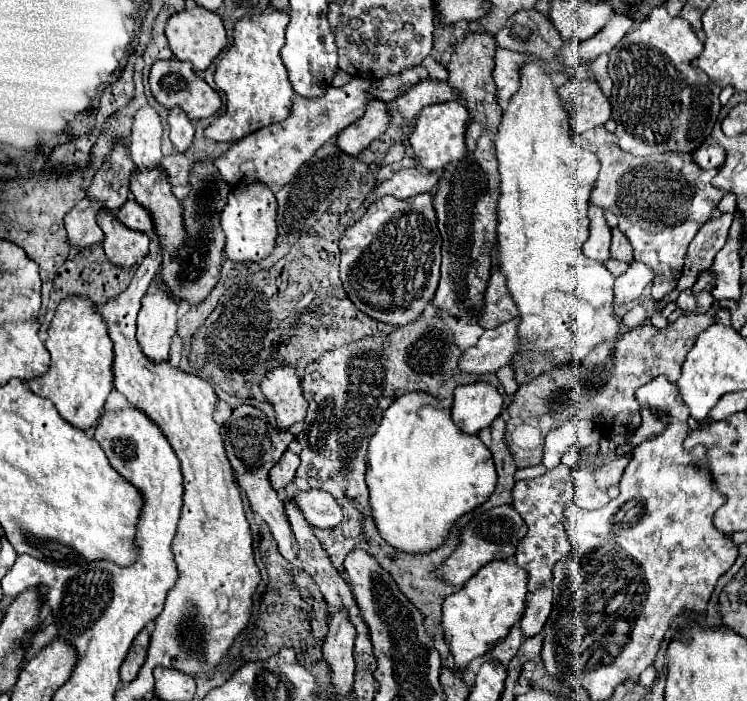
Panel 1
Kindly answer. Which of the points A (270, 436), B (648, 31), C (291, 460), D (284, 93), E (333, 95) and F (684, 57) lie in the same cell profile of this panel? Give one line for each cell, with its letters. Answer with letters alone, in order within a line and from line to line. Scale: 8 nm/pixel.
A
B F
C
D
E

